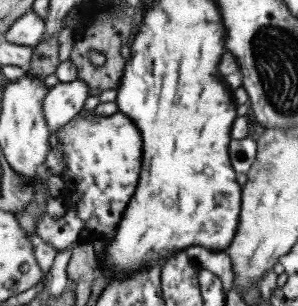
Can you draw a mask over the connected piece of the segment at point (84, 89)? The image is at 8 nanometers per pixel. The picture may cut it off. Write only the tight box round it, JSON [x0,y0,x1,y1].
[43,79,89,132]

